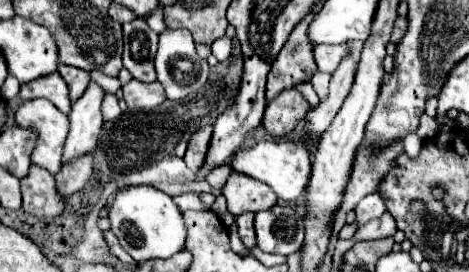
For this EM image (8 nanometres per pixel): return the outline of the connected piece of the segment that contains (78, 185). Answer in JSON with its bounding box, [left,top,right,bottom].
[54,156,92,196]

